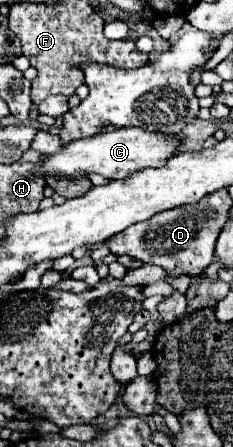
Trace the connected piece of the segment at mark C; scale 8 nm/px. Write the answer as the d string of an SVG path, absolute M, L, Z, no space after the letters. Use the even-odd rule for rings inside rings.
M124 127L116 131L106 131L94 137L72 141L70 145L62 147L58 153L46 157L38 167L42 175L56 175L56 177L84 177L90 173L100 173L106 179L122 179L130 173L142 171L146 167L162 167L170 157L178 155L180 135L166 135L166 133L150 133L140 127Z

